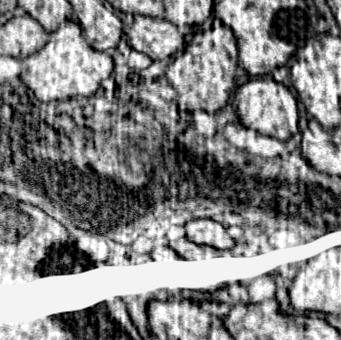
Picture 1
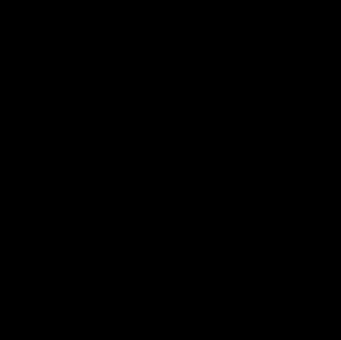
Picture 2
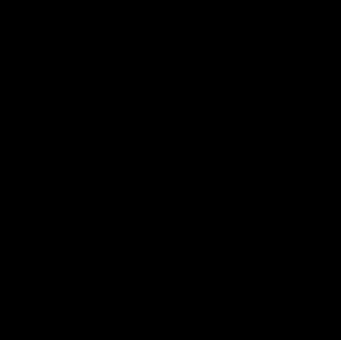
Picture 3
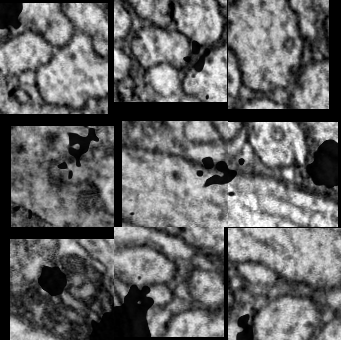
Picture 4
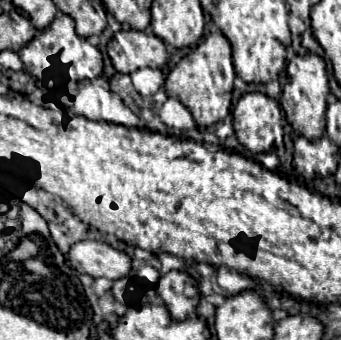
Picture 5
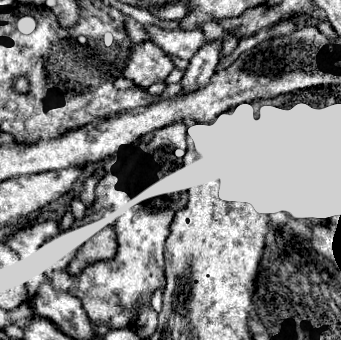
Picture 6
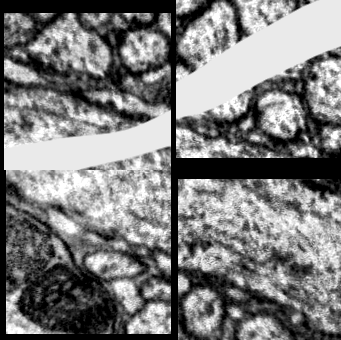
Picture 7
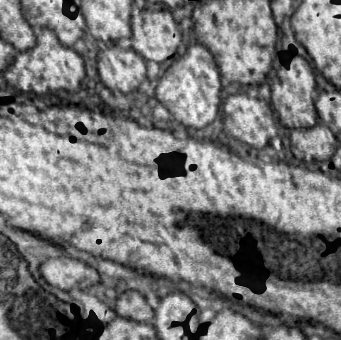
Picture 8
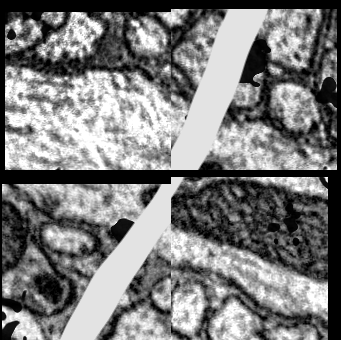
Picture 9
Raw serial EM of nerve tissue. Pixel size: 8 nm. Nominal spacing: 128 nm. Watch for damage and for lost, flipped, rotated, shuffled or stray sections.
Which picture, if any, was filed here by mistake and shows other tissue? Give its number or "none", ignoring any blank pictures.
6

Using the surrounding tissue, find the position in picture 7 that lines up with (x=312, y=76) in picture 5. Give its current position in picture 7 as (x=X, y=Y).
(x=337, y=74)

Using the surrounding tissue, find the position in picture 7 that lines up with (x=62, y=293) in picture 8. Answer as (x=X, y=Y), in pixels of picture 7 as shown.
(x=86, y=281)

